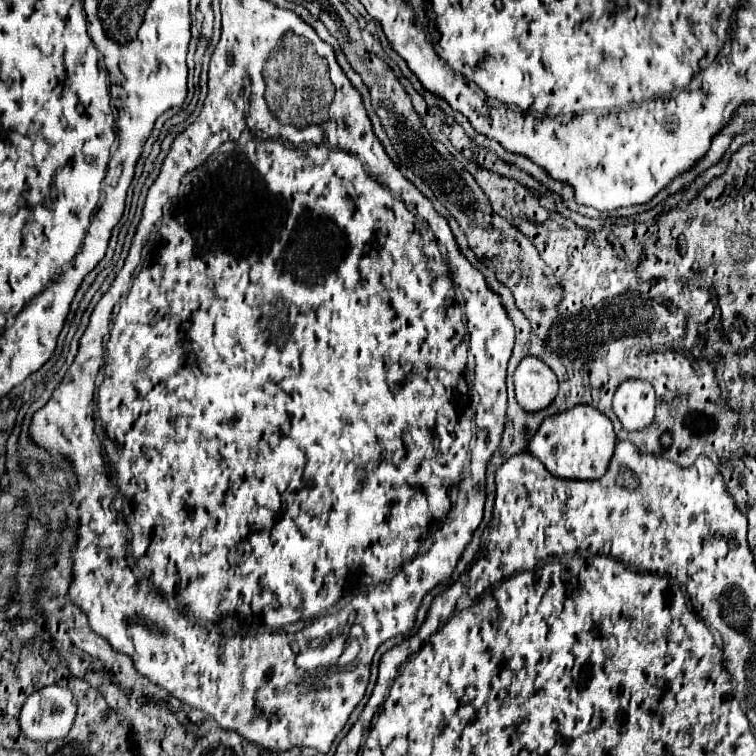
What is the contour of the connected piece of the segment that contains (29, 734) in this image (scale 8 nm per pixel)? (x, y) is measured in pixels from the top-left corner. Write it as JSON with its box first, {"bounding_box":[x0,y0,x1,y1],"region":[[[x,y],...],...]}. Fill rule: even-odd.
{"bounding_box":[19,685,75,743],"region":[[[49,685],[31,695],[19,715],[19,735],[33,743],[51,743],[65,739],[73,719],[75,701],[69,689]]]}

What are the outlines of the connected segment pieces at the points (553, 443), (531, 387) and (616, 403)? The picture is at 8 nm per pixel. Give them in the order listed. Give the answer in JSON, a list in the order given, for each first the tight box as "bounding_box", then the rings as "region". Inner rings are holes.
[{"bounding_box":[527,405,615,479],"region":[[[577,405],[567,411],[545,417],[533,439],[529,441],[527,451],[537,457],[545,469],[559,479],[599,479],[607,471],[607,463],[613,455],[615,433],[611,421],[597,409],[589,405]]]},{"bounding_box":[513,357,557,411],"region":[[[523,357],[513,379],[517,401],[525,411],[545,409],[557,395],[557,375],[539,357]]]},{"bounding_box":[613,381,655,431],"region":[[[625,381],[613,397],[613,411],[625,431],[641,431],[651,425],[655,411],[655,391],[645,381]]]}]

